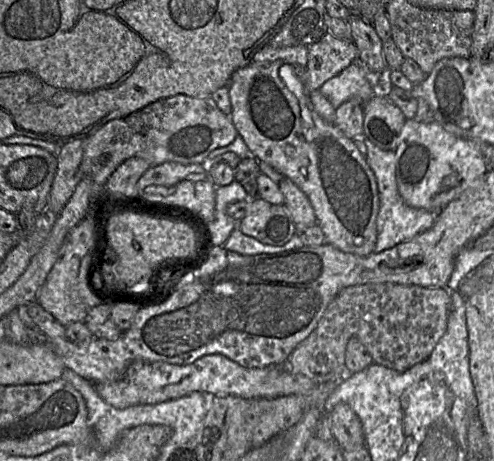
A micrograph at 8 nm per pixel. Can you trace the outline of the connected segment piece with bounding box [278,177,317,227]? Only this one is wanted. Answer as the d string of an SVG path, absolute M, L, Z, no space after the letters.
M289 178L278 182L284 195L284 205L291 213L296 226L313 226L317 224L314 209L307 195Z

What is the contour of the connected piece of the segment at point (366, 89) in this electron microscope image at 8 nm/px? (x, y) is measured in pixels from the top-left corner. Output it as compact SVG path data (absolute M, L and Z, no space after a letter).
M357 60L327 80L319 90L334 109L350 99L357 99L363 105L375 95L373 88L379 80L380 74L368 72Z

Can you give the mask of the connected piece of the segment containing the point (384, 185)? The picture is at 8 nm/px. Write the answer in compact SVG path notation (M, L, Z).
M378 147L377 149L373 151L372 157L372 161L375 162L367 162L375 174L380 198L380 208L376 220L377 239L374 253L380 253L411 240L431 228L438 216L438 212L413 208L404 202L397 187L395 152L382 150Z

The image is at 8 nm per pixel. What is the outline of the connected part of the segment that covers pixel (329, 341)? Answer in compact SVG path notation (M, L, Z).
M368 283L346 287L328 305L315 330L290 355L288 369L293 375L305 376L316 384L346 377L346 346L350 338L356 337L364 344L374 364L404 372L426 360L444 335L451 305L450 293L447 288L393 283Z

